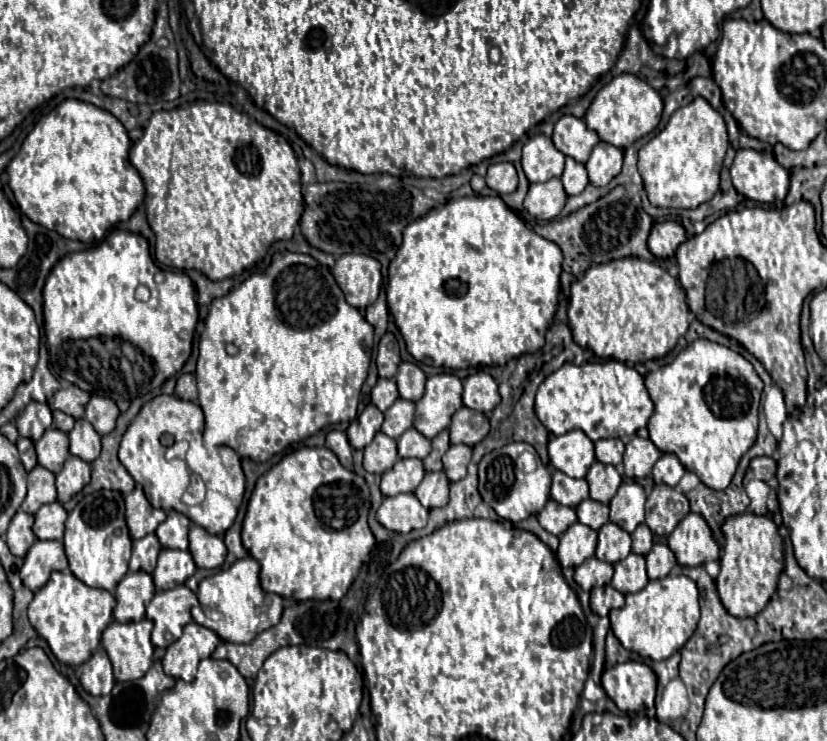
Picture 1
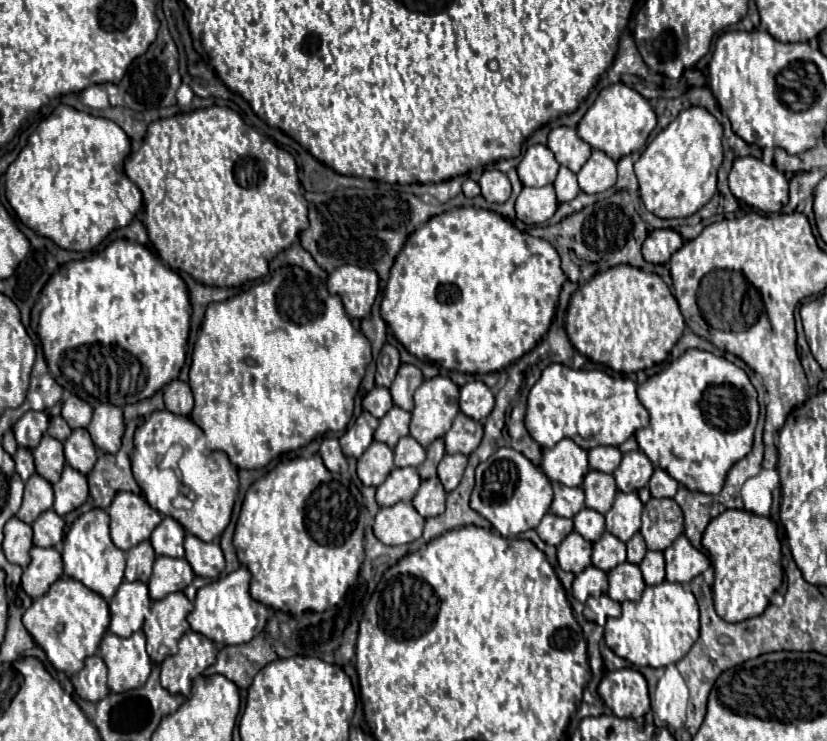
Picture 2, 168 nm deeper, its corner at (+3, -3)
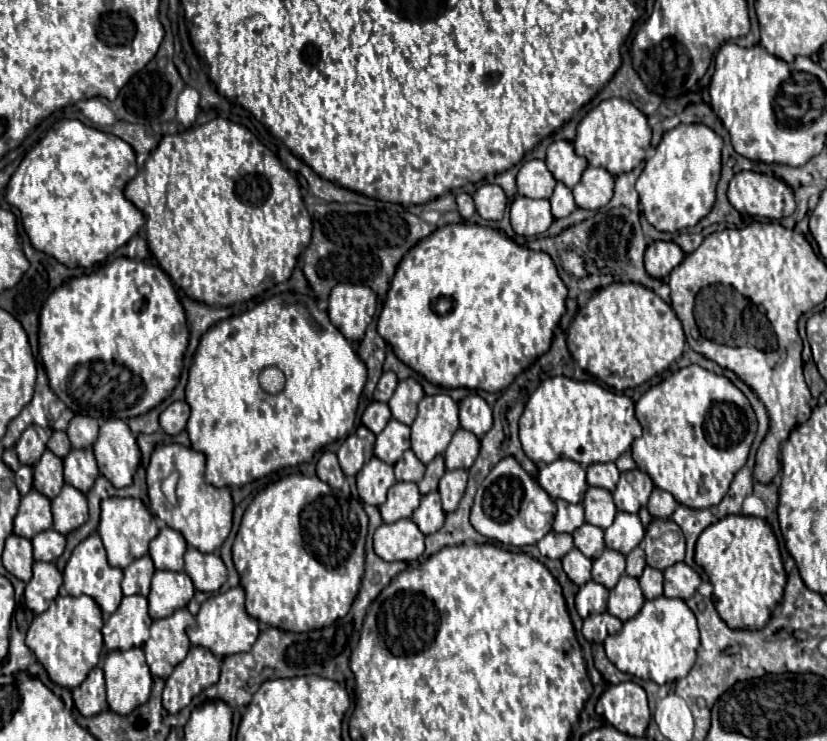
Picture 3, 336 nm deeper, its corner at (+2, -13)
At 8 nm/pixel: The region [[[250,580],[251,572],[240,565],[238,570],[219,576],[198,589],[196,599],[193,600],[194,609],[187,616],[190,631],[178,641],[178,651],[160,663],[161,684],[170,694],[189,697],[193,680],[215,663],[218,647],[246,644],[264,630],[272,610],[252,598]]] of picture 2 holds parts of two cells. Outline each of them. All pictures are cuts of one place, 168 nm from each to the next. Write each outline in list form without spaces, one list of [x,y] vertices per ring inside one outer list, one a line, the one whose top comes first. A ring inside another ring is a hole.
[[[240,565],[238,570],[223,577],[219,576],[199,588],[196,599],[193,600],[194,609],[187,616],[191,630],[206,636],[219,647],[246,644],[261,634],[272,610],[252,598],[249,590],[250,580],[251,572],[245,566]]]
[[[190,629],[178,641],[178,651],[160,663],[162,687],[170,694],[189,697],[193,680],[215,663],[218,647],[206,636]]]

